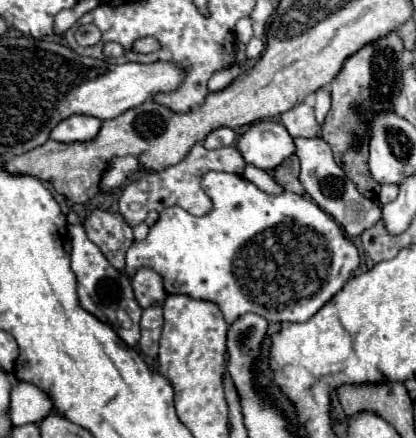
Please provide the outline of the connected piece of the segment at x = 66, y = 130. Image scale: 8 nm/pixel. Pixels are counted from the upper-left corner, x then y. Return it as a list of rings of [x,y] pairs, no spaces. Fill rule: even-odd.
[[[72,116],[62,120],[50,134],[56,142],[88,142],[96,138],[102,122],[92,116]]]

